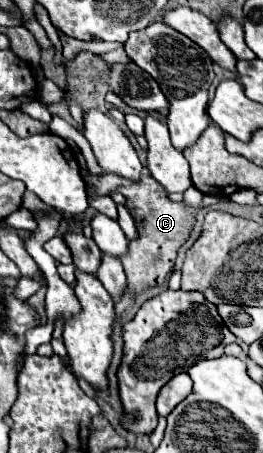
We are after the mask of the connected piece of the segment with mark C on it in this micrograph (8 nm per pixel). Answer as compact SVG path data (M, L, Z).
M77 153L76 159L81 166L85 167L87 174L89 174L92 192L97 195L107 196L109 196L109 192L121 192L127 198L125 206L127 206L127 210L131 212L131 216L133 216L133 220L137 224L139 238L131 240L127 254L121 256L121 264L123 264L125 274L127 274L125 292L141 294L145 290L161 286L165 282L165 278L173 272L177 250L183 246L183 242L189 238L189 234L193 230L195 214L203 206L217 204L219 198L217 196L203 196L199 206L187 206L183 202L169 200L169 194L165 192L165 188L161 188L161 184L157 184L157 180L153 180L153 176L149 176L147 172L137 182L125 180L125 178L121 178L117 174L94 176L88 171L84 156L81 153Z

